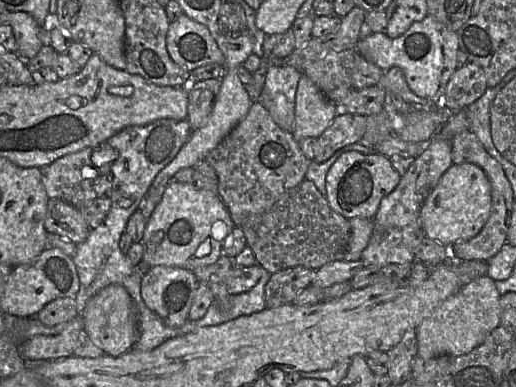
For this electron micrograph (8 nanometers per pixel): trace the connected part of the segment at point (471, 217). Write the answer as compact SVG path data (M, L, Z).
M454 164L442 175L420 210L421 226L426 238L450 247L476 236L492 209L491 184L483 169L475 164Z

